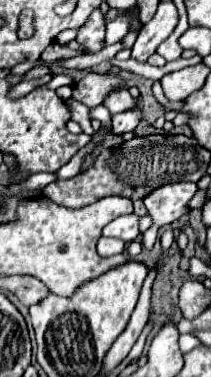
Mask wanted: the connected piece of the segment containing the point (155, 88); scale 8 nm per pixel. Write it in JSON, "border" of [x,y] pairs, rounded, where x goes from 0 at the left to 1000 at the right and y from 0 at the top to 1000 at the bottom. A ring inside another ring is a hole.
{"border":[[[735,215],[720,228],[720,241],[744,268],[777,281],[791,292],[844,292],[872,281],[872,268],[848,271],[801,271],[768,241],[758,215]]]}

